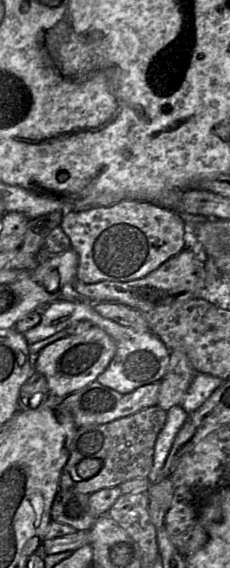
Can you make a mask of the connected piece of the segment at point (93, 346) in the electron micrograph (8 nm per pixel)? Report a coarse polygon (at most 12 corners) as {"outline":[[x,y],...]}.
{"outline":[[97,326],[44,347],[33,367],[51,395],[95,381],[115,353]]}

